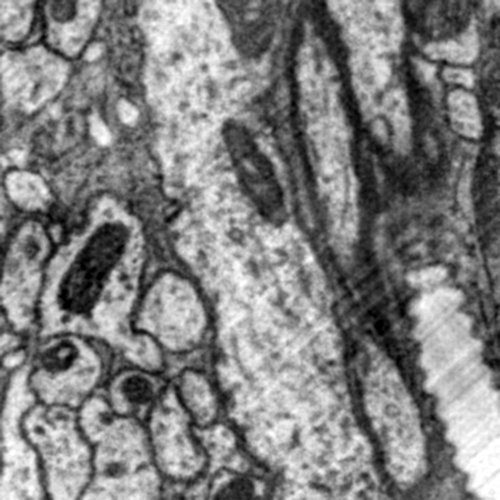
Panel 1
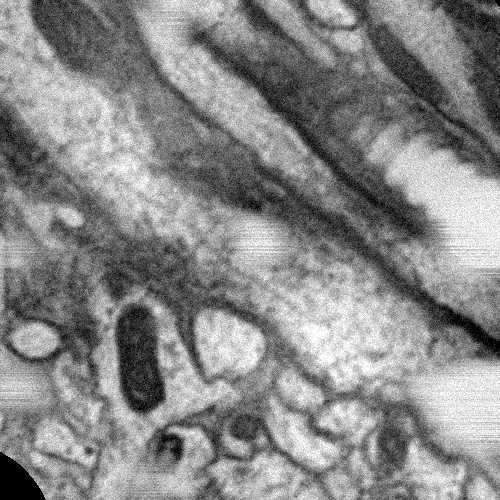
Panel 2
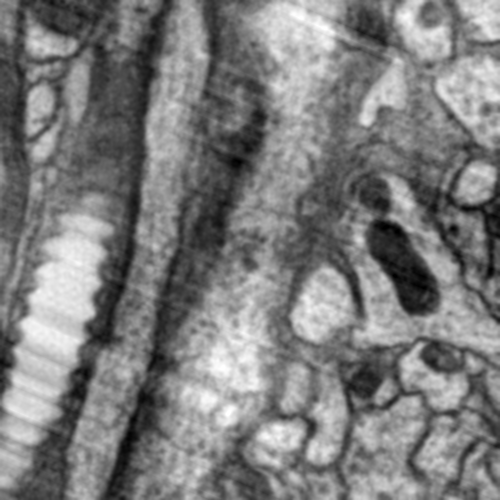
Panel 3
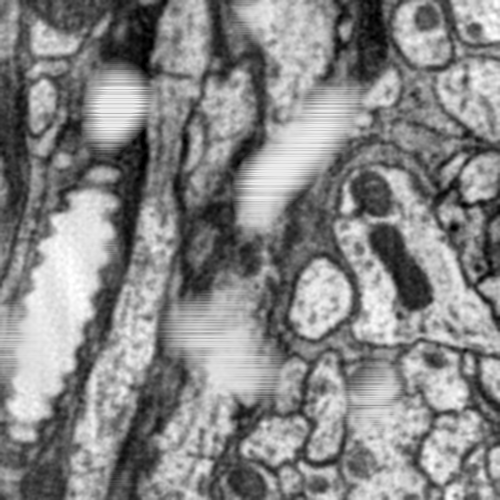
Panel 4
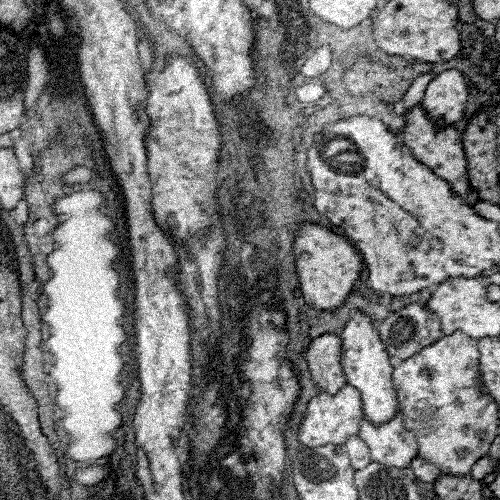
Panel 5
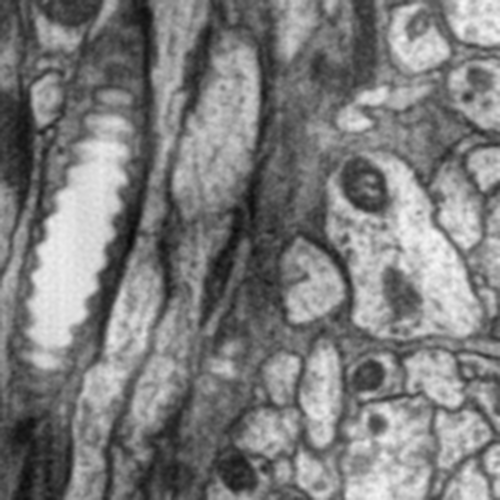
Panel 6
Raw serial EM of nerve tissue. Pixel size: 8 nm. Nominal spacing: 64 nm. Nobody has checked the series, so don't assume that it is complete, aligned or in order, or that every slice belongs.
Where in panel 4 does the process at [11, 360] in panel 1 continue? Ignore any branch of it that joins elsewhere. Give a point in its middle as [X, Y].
[470, 368]

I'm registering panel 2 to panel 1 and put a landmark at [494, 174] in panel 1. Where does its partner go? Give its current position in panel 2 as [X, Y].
[394, 38]

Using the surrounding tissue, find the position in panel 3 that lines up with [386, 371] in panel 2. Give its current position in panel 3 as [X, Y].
[218, 430]

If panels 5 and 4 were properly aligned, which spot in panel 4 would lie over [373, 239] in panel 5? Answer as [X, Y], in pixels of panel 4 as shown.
[370, 280]

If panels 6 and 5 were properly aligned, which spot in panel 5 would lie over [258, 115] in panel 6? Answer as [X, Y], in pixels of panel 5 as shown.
[213, 120]

